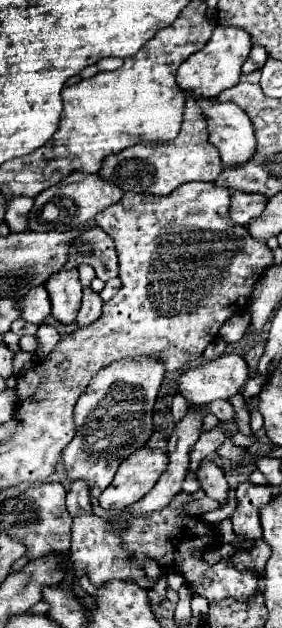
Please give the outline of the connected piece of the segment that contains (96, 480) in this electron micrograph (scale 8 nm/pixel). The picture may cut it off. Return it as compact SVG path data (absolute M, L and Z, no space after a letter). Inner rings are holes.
M158 356L116 360L114 364L102 368L102 372L94 376L86 392L80 396L74 408L76 436L66 446L62 462L72 480L84 478L90 484L92 498L98 498L102 490L110 486L120 462L126 460L134 450L142 448L152 436L152 410L164 372L166 370L162 368Z

